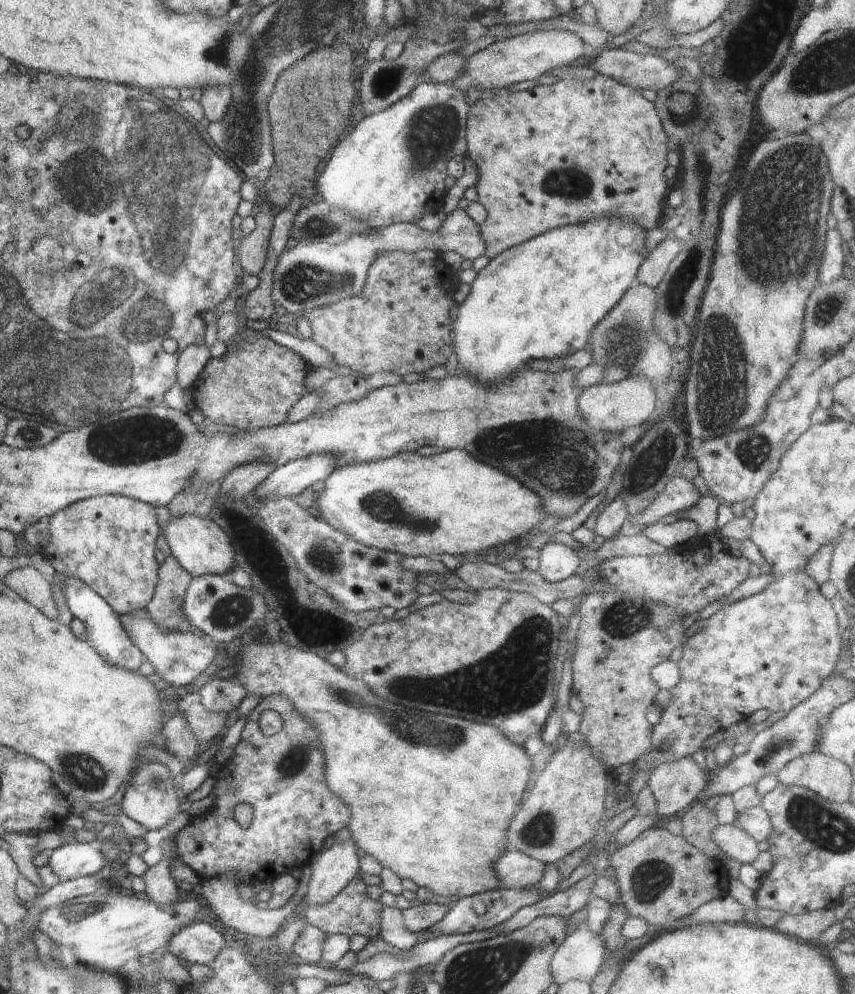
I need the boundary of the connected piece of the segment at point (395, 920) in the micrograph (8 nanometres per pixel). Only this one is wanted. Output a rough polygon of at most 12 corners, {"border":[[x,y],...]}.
{"border":[[383,907],[378,936],[405,951],[420,943],[404,928],[402,911]]}

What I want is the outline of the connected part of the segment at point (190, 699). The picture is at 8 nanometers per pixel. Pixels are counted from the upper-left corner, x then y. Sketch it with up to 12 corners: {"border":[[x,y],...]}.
{"border":[[197,689],[182,692],[177,714],[197,741],[212,740],[231,716],[206,710]]}

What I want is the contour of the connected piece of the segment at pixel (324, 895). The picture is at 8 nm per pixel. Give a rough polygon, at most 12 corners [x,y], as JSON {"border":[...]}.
{"border":[[339,840],[312,866],[304,911],[335,898],[360,873],[356,842]]}

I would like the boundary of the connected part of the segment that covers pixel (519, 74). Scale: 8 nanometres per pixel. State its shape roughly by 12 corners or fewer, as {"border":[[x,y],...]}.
{"border":[[570,30],[500,39],[468,57],[458,85],[508,89],[576,65]]}

